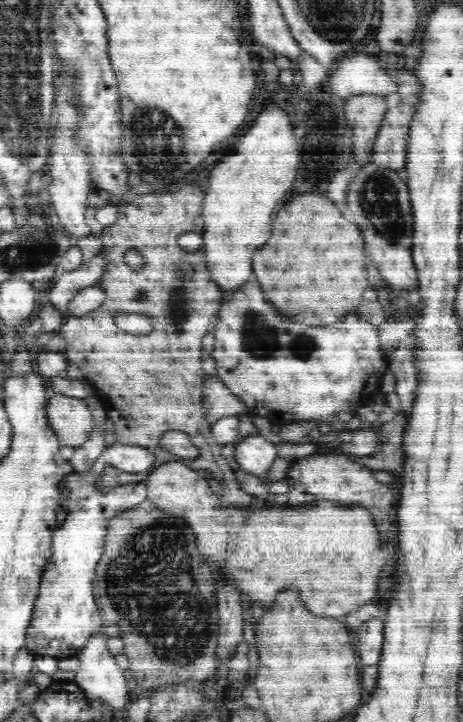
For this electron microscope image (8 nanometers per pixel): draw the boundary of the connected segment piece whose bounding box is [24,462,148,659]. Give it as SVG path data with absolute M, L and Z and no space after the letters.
M96 462L92 464L95 468L91 470L66 472L58 484L59 495L66 500L67 515L54 529L53 556L45 568L40 594L24 638L25 647L36 657L77 658L94 635L104 633L108 628L95 595L97 567L103 556L107 526L119 512L148 500L144 483L124 484L106 496L99 494L93 485L103 466L96 466Z

